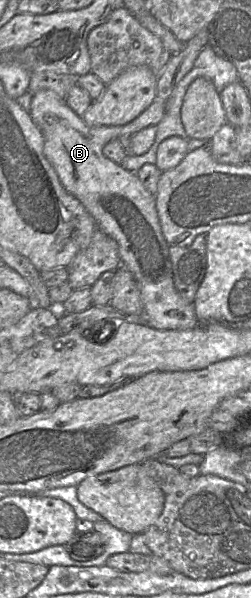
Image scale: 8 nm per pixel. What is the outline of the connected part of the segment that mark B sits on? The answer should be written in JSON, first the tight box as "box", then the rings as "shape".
{"box":[29,90,198,330],"shape":[[[41,90],[32,95],[29,114],[43,134],[43,153],[54,167],[61,184],[90,213],[99,230],[117,242],[121,265],[130,270],[140,290],[143,315],[146,318],[147,325],[159,330],[181,330],[197,326],[198,321],[193,303],[186,301],[174,285],[168,252],[169,244],[161,232],[155,196],[144,187],[136,173],[125,169],[122,165],[108,159],[103,154],[103,147],[109,141],[120,137],[129,138],[143,128],[156,126],[165,114],[165,101],[154,101],[138,117],[127,124],[92,126],[77,115],[58,94],[50,90]]]}

